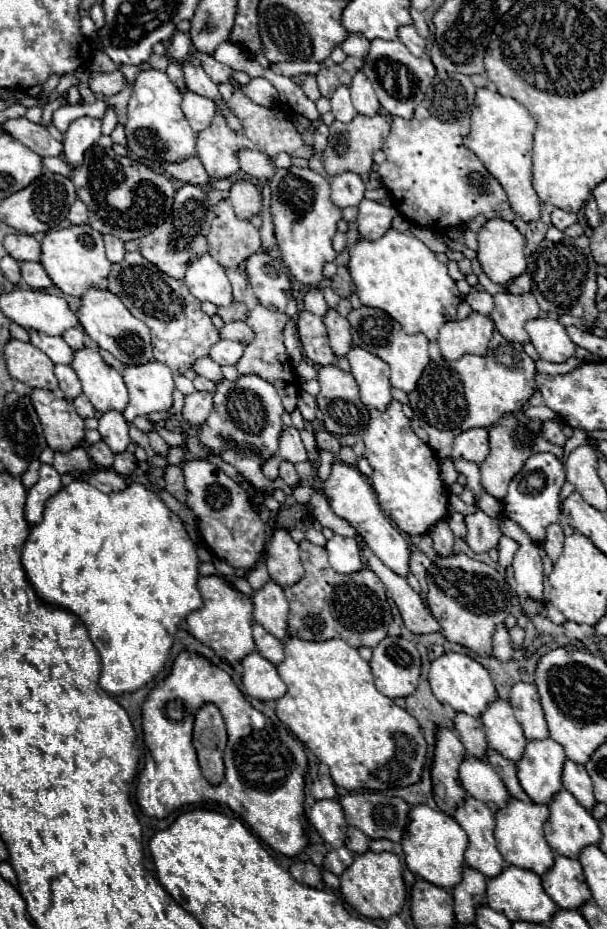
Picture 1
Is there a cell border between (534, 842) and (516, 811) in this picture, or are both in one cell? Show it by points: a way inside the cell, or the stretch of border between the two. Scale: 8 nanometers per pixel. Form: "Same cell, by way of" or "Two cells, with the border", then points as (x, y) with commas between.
Same cell, by way of (522, 827)

